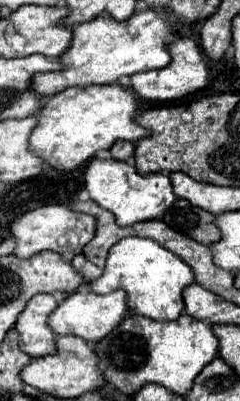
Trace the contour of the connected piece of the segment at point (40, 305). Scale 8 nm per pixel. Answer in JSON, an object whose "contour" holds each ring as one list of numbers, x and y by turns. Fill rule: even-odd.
{"contour":[[36,295,28,301,24,313,16,321,22,351,30,357,44,357,56,353,56,333,48,325,50,313,58,307,54,295]]}

